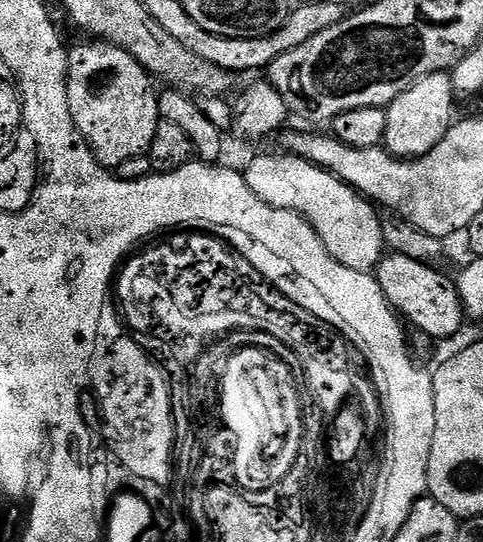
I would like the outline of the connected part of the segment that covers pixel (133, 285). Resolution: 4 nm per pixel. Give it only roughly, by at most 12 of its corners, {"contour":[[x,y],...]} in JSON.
{"contour":[[184,232],[129,257],[118,298],[220,298],[232,244]]}

